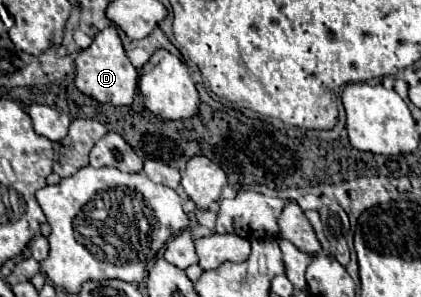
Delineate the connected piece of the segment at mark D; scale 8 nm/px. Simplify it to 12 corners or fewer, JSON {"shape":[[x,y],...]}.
{"shape":[[115,27],[77,55],[75,85],[115,107],[133,103],[139,73]]}

